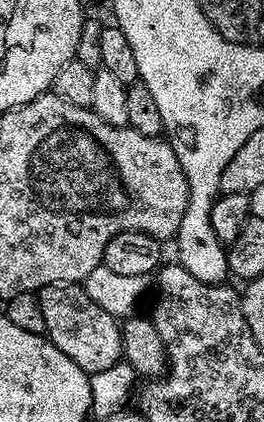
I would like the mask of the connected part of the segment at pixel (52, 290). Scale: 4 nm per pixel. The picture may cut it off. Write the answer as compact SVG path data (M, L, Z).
M59 282L42 287L38 292L42 304L42 316L46 320L44 334L48 341L58 348L58 352L66 352L78 368L82 368L91 376L103 372L122 361L121 323L110 312L98 308L90 296L86 296L83 285L79 282Z

